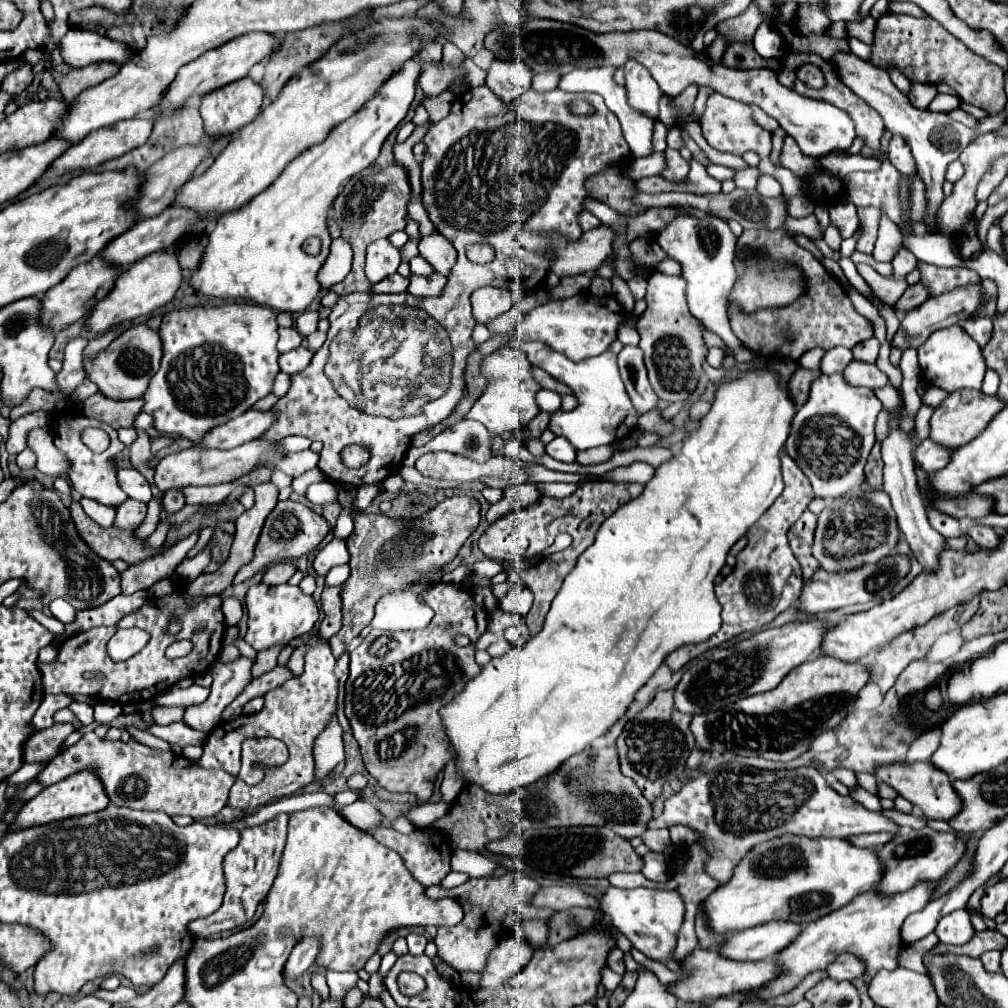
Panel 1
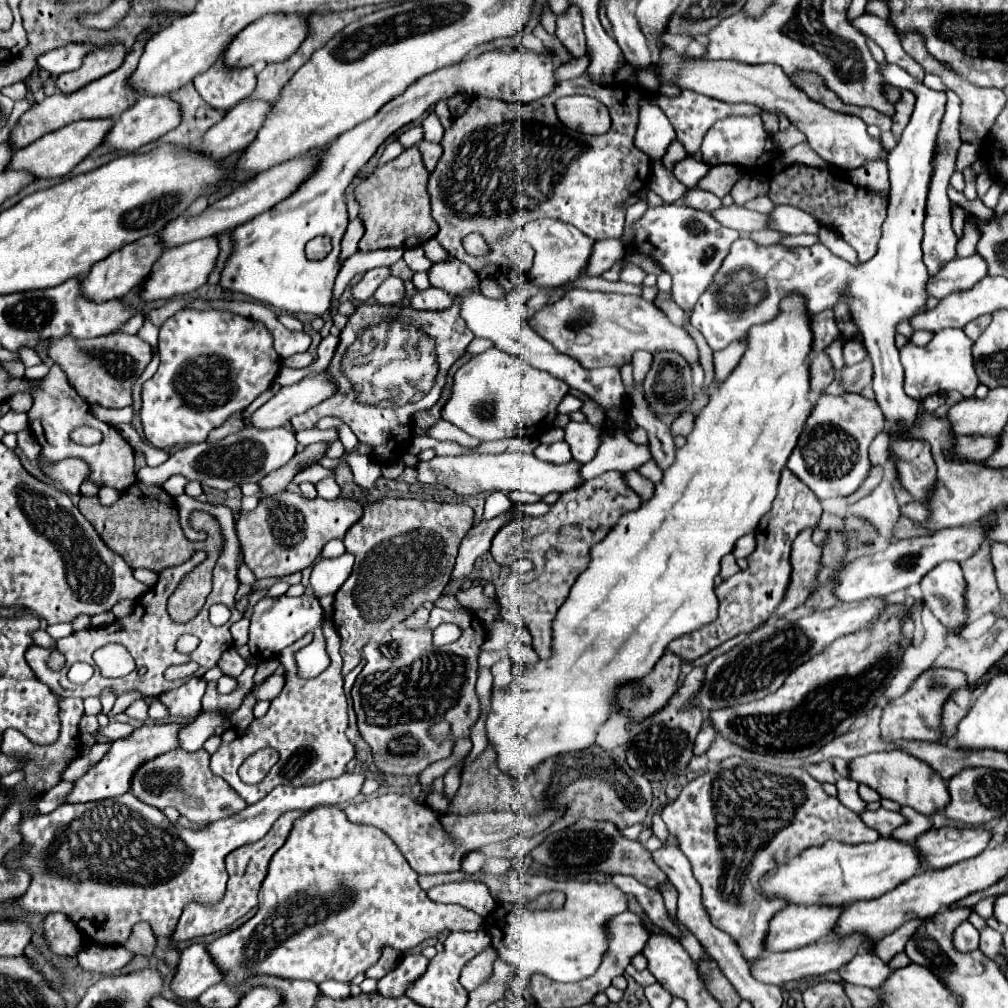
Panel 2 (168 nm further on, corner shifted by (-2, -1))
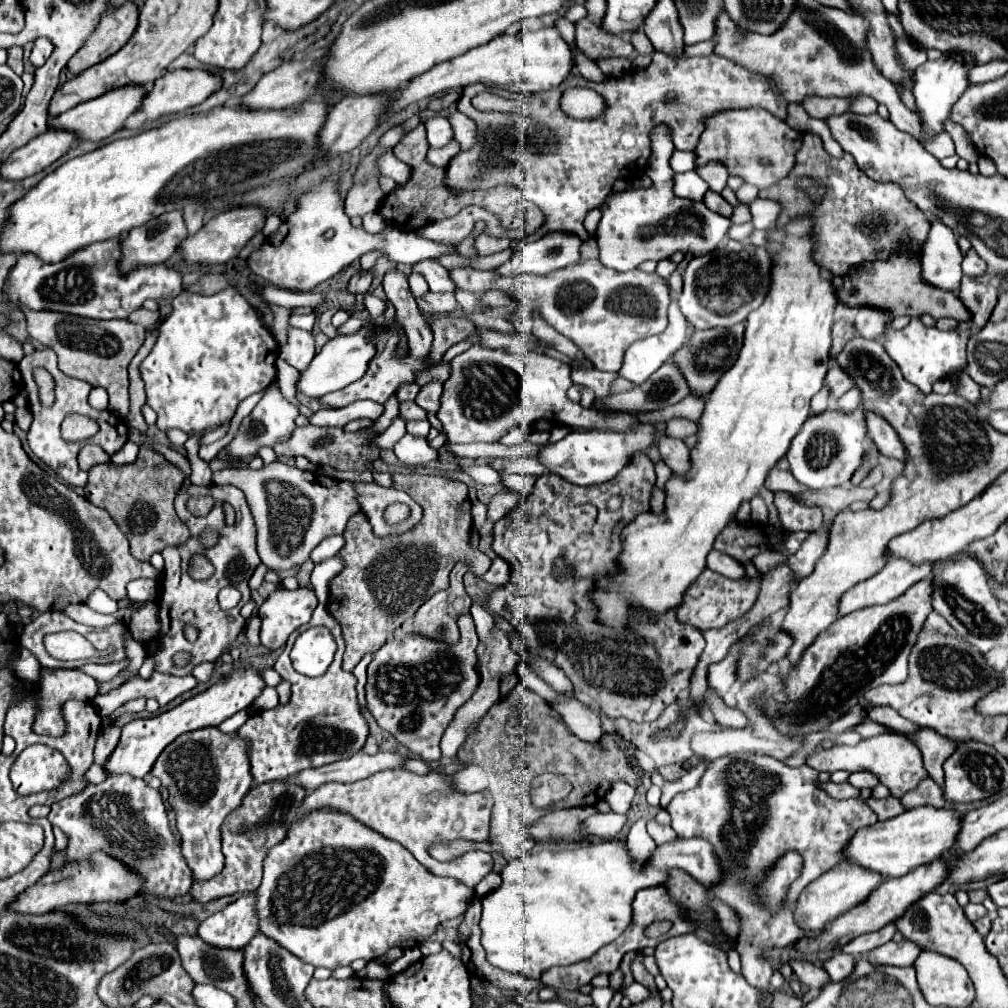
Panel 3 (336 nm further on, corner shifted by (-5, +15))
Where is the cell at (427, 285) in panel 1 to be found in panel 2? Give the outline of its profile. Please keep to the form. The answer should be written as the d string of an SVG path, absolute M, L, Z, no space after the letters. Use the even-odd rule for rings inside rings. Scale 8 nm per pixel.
M433 286L429 290L417 292L409 302L409 306L415 310L431 310L431 312L445 310L451 304L453 304L451 296L447 292L439 292L439 288L433 288Z

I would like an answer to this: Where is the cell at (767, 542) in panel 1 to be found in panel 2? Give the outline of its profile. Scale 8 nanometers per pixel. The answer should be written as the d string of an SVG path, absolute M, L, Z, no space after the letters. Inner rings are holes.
M787 468L781 472L781 482L779 482L779 492L777 498L773 500L771 512L761 520L759 528L755 530L757 534L757 548L755 552L747 558L749 568L745 572L739 572L731 576L729 580L723 580L715 588L715 596L719 600L719 616L715 622L685 634L681 638L675 638L669 644L669 650L677 656L681 656L687 662L693 662L707 654L709 650L717 648L725 640L737 636L737 634L749 634L755 628L759 628L763 622L767 622L773 614L773 610L779 606L783 600L783 592L789 584L789 552L791 544L797 538L799 532L803 530L815 530L819 524L819 518L823 514L823 508L817 500L817 496Z

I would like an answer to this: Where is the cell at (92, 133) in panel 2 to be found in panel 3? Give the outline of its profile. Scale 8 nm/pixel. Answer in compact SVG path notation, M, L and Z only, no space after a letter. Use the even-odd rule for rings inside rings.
M126 86L126 88L116 88L114 92L106 92L104 96L98 96L96 100L88 100L82 102L70 110L66 110L64 114L56 116L48 126L54 126L56 130L64 130L64 132L74 132L76 140L90 140L90 142L100 142L108 136L112 136L116 130L122 128L124 120L134 114L142 102L146 94L146 88L142 86Z

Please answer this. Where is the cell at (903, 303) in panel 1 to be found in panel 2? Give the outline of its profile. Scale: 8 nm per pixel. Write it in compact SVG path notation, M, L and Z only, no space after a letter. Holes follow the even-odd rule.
M978 254L951 260L939 276L929 278L927 292L933 298L945 298L959 290L969 290L987 275L987 264Z

